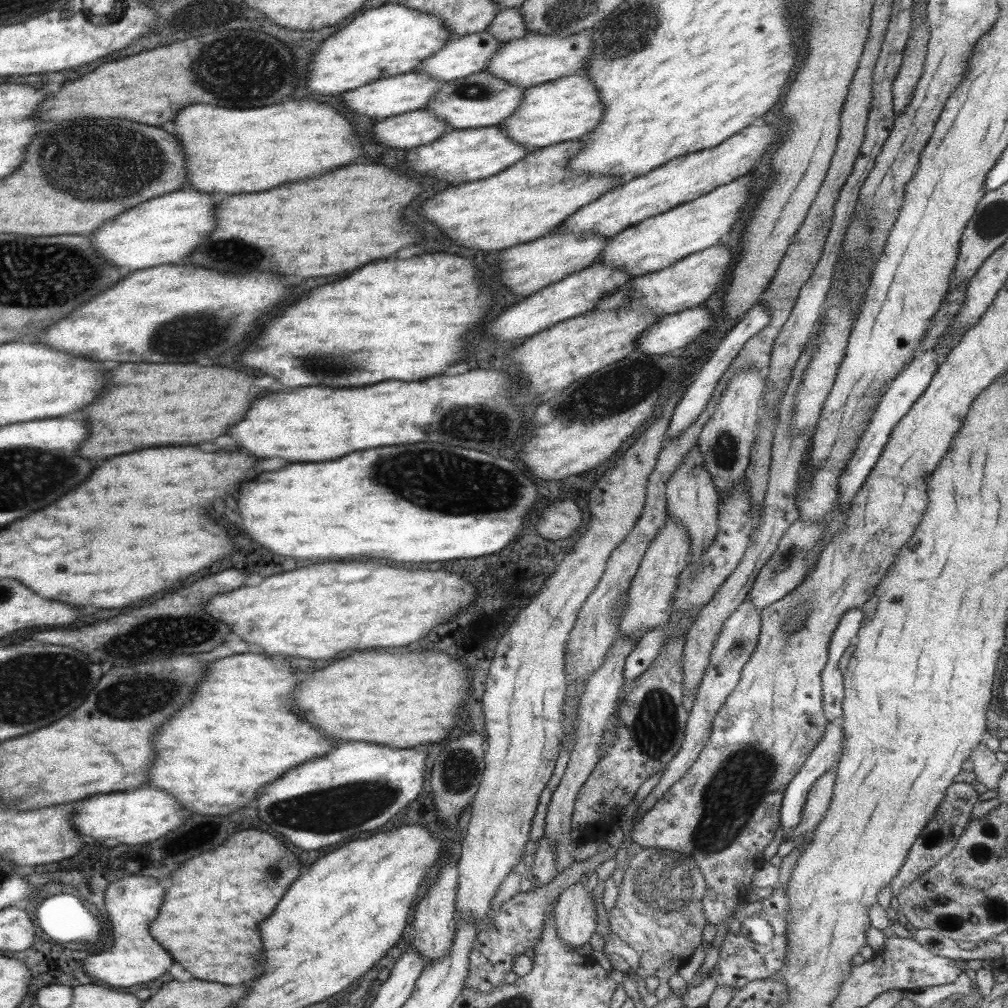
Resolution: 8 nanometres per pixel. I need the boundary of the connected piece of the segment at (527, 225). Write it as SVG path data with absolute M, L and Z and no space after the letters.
M578 139L526 153L521 161L493 177L447 188L435 198L425 200L419 206L419 214L429 222L435 220L437 228L441 228L445 236L453 238L453 244L485 252L509 248L513 244L535 240L543 234L551 234L551 230L582 206L620 185L619 177L573 173L567 169L567 162L584 145L585 142Z

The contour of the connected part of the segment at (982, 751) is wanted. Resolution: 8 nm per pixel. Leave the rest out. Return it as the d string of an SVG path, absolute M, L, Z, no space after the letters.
M982 743L975 746L969 760L973 763L973 774L979 784L979 790L986 794L995 794L1001 774L1006 772L1004 764L997 762L995 754Z

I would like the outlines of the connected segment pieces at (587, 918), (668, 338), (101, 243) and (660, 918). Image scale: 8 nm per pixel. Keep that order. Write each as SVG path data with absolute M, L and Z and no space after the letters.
M577 882L559 894L552 914L556 919L558 934L573 951L583 946L595 932L595 912L591 896L583 890L583 883Z
M694 306L679 314L666 315L655 325L639 334L637 352L645 354L665 354L675 348L689 344L699 336L706 336L713 322L713 314L707 306Z
M185 188L171 194L155 197L151 202L143 202L121 214L119 218L101 226L93 244L95 251L107 260L115 262L123 272L135 272L159 264L173 264L183 260L199 242L203 242L215 230L215 204L209 193Z
M655 847L637 850L637 853L630 857L624 871L614 906L607 911L609 929L639 955L639 966L635 970L637 976L641 980L647 976L657 976L657 994L669 994L667 978L677 973L683 964L683 958L689 958L701 942L701 930L705 928L706 919L702 909L702 898L706 891L705 878L690 855Z

